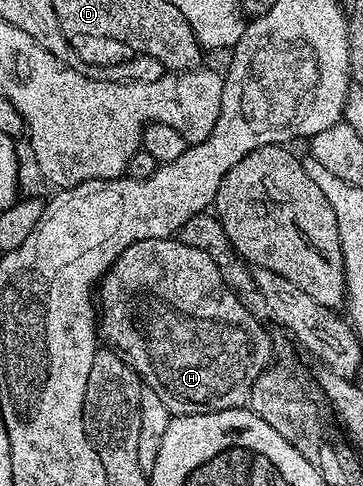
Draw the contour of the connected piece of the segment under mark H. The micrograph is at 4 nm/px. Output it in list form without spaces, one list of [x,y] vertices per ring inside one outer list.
[[[157,238],[154,240],[143,240],[134,242],[122,250],[120,257],[108,267],[108,272],[104,276],[98,288],[98,332],[109,349],[118,353],[134,371],[140,375],[141,381],[146,385],[147,391],[158,394],[162,398],[166,410],[173,416],[193,416],[203,412],[221,412],[231,408],[243,408],[247,405],[248,397],[252,395],[252,387],[265,368],[274,360],[274,344],[268,337],[268,332],[256,321],[256,316],[236,297],[237,293],[224,284],[222,274],[218,266],[214,266],[214,261],[202,254],[202,250],[194,250],[194,246],[186,246],[178,238]]]

